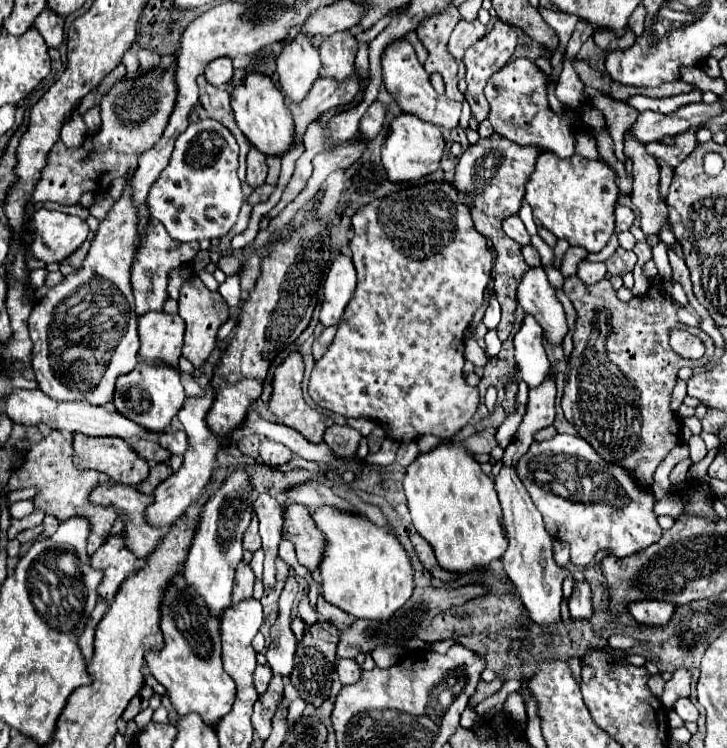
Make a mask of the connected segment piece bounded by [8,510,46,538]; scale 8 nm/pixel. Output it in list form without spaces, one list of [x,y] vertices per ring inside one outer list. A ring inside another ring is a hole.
[[[34,510],[30,515],[26,516],[26,518],[20,518],[20,520],[12,520],[12,524],[10,524],[10,528],[8,528],[8,538],[14,538],[20,530],[26,530],[26,528],[32,528],[32,526],[40,525],[46,514],[41,510]]]

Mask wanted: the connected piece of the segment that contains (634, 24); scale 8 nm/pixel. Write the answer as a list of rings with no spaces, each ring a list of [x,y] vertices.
[[[640,4],[636,10],[634,10],[634,14],[630,16],[630,22],[628,22],[628,28],[636,34],[636,36],[640,36],[642,32],[644,32],[644,6]]]

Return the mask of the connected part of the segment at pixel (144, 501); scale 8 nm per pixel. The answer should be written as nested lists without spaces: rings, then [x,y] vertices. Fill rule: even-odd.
[[[98,484],[98,486],[92,490],[90,500],[96,502],[96,504],[102,504],[102,506],[108,506],[108,504],[116,506],[118,514],[124,518],[124,524],[126,524],[126,526],[124,526],[126,546],[128,546],[130,550],[134,550],[134,554],[136,554],[138,560],[146,560],[146,556],[150,556],[150,554],[158,548],[158,544],[162,542],[162,538],[164,538],[166,532],[168,532],[168,528],[150,526],[150,524],[146,522],[146,508],[150,506],[150,502],[154,502],[154,496],[146,496],[146,494],[138,492],[138,490],[132,488],[132,486],[126,486],[126,484],[114,484],[114,486],[110,486],[110,484]]]

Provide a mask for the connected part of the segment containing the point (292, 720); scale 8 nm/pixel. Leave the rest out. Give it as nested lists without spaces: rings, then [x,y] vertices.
[[[297,698],[294,702],[291,703],[287,715],[289,732],[292,732],[295,723],[303,716],[305,707],[306,704],[301,698]]]

